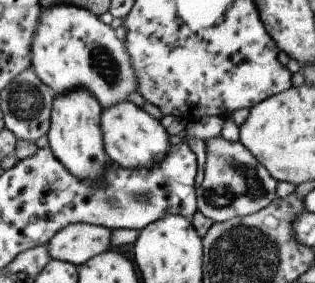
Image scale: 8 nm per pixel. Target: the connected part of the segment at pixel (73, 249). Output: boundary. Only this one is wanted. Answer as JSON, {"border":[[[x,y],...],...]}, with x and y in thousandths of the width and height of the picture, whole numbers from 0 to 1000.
{"border":[[[235,788],[194,806],[149,855],[162,915],[219,926],[238,943],[283,912],[340,887],[352,820],[317,795]]]}

